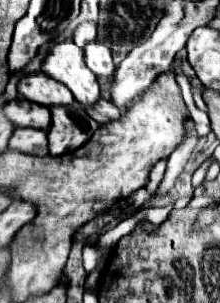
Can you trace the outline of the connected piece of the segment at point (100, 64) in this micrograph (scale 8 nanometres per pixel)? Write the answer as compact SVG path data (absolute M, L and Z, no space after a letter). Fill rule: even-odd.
M92 41L84 49L84 55L86 55L86 65L90 67L90 71L94 75L108 77L108 79L114 77L116 67L114 67L114 61L112 61L112 53L110 53L110 49L106 45L102 45L98 41Z

